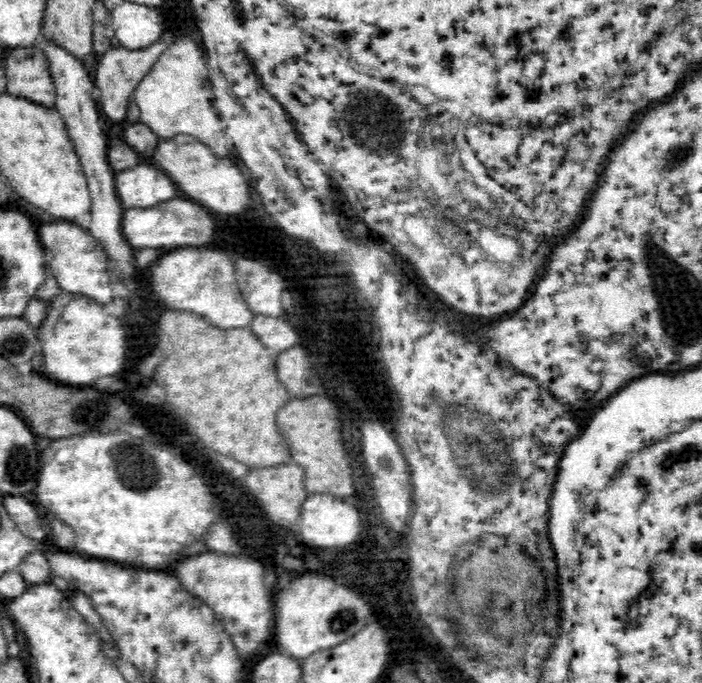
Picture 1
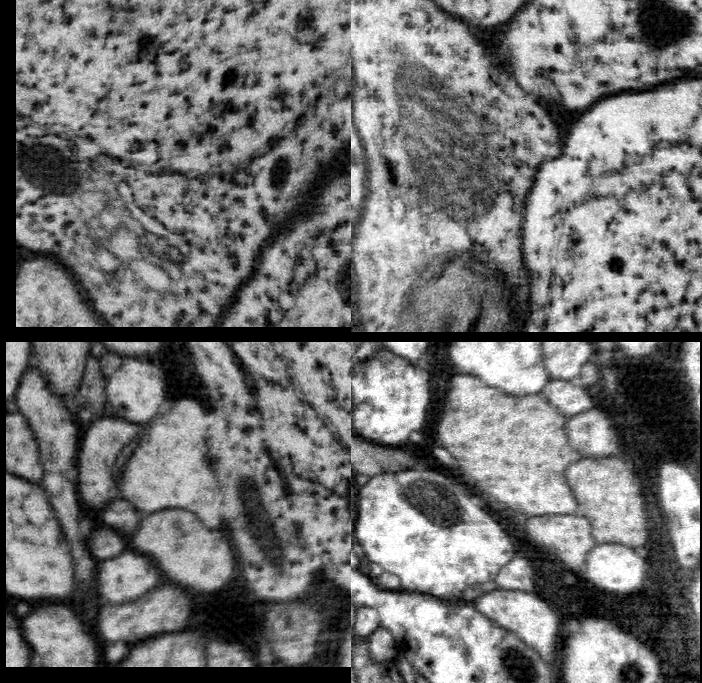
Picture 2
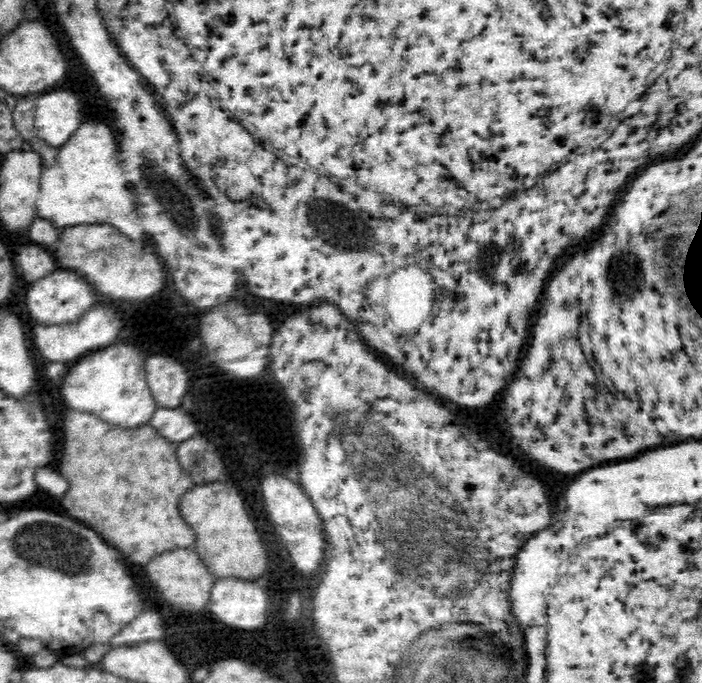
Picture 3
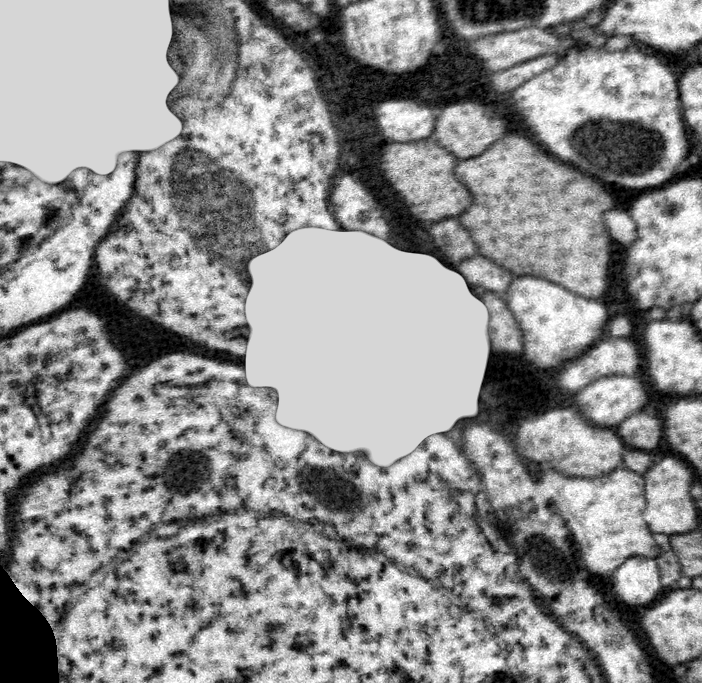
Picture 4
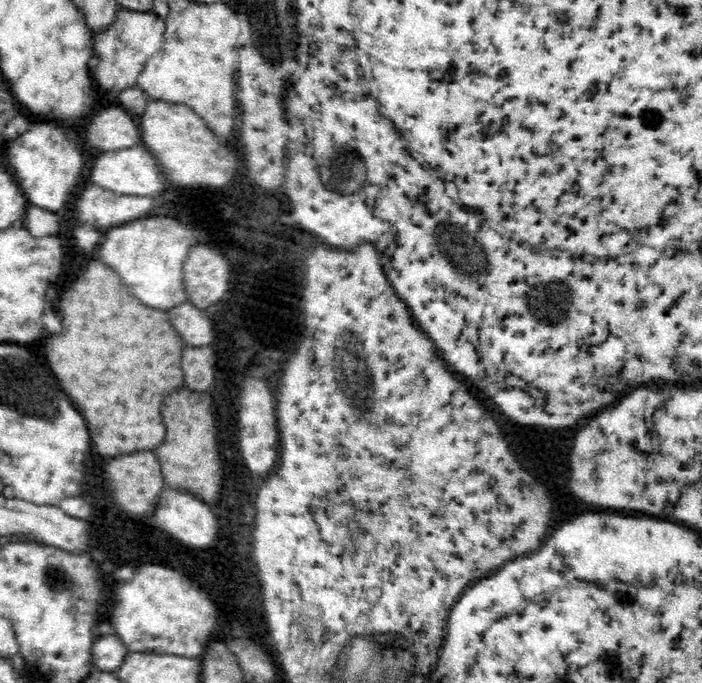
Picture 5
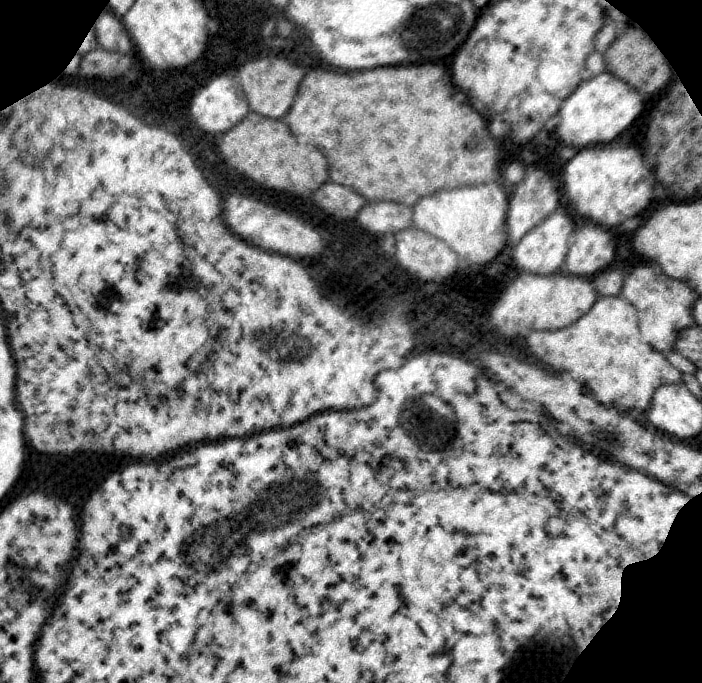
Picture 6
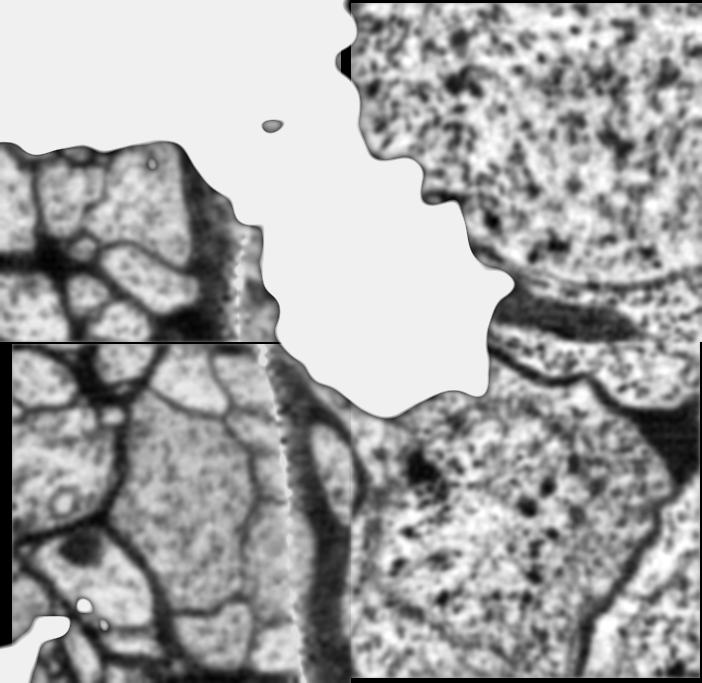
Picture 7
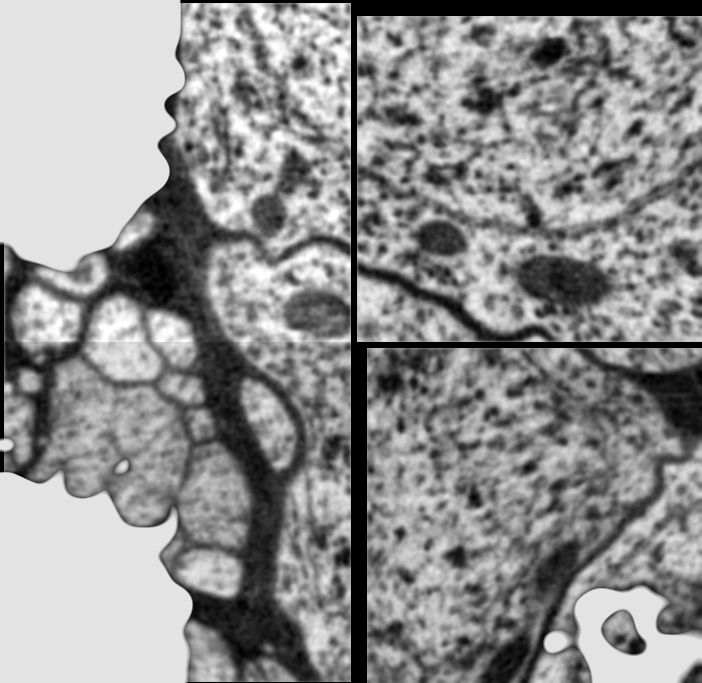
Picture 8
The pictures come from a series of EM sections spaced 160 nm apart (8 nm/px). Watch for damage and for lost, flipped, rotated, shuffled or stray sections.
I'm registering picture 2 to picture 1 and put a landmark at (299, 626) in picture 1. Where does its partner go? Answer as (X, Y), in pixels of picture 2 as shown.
(599, 672)

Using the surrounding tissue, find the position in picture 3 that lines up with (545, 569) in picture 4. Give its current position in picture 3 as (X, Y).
(145, 140)

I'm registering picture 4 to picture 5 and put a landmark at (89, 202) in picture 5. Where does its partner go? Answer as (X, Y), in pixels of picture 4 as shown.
(640, 350)

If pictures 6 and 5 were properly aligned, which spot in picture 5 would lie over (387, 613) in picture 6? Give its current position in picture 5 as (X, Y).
(523, 122)

